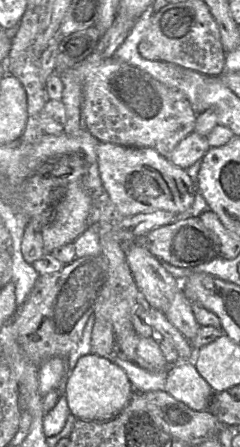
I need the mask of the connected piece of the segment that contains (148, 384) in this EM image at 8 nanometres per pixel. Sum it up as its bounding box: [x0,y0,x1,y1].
[103,355,166,392]

